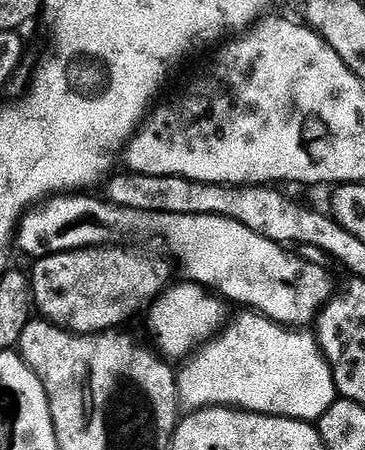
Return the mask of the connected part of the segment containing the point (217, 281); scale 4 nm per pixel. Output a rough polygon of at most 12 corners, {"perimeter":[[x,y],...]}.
{"perimeter":[[91,195],[24,213],[30,259],[156,241],[188,282],[288,327],[336,292],[326,264],[232,218]]}

